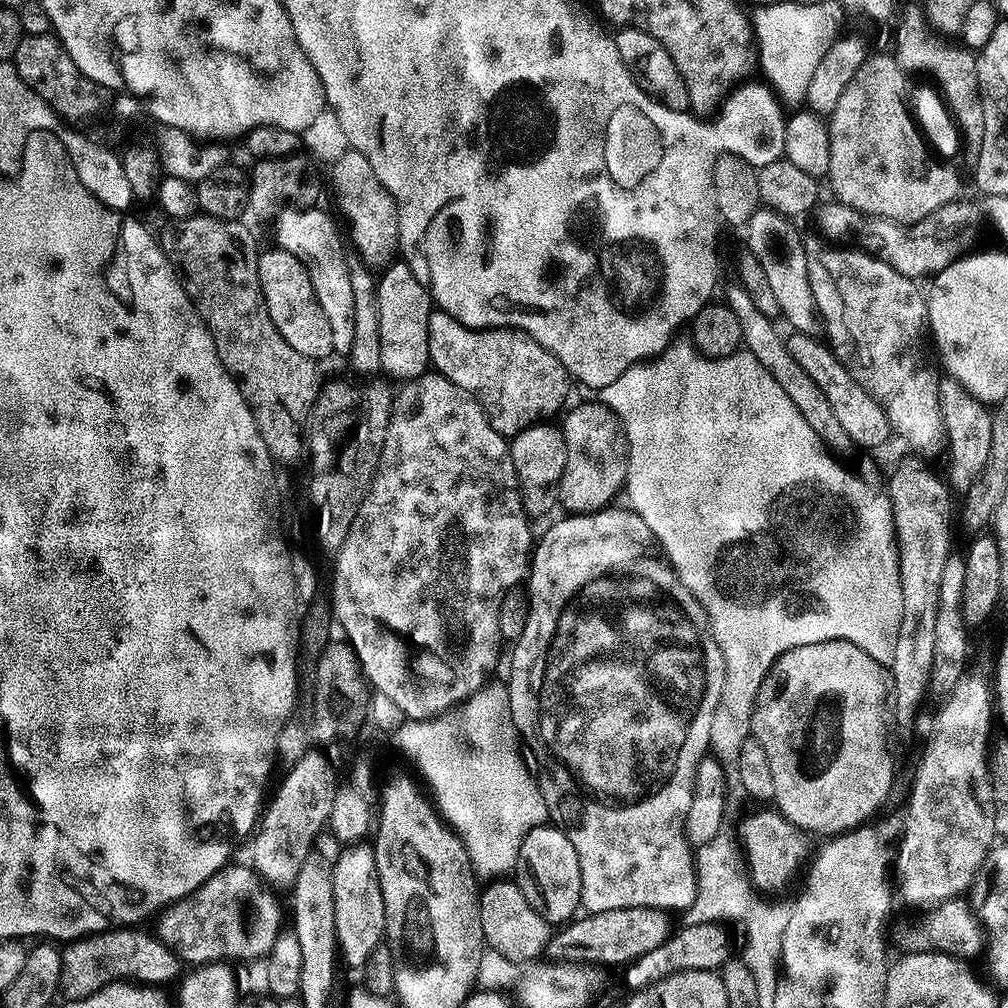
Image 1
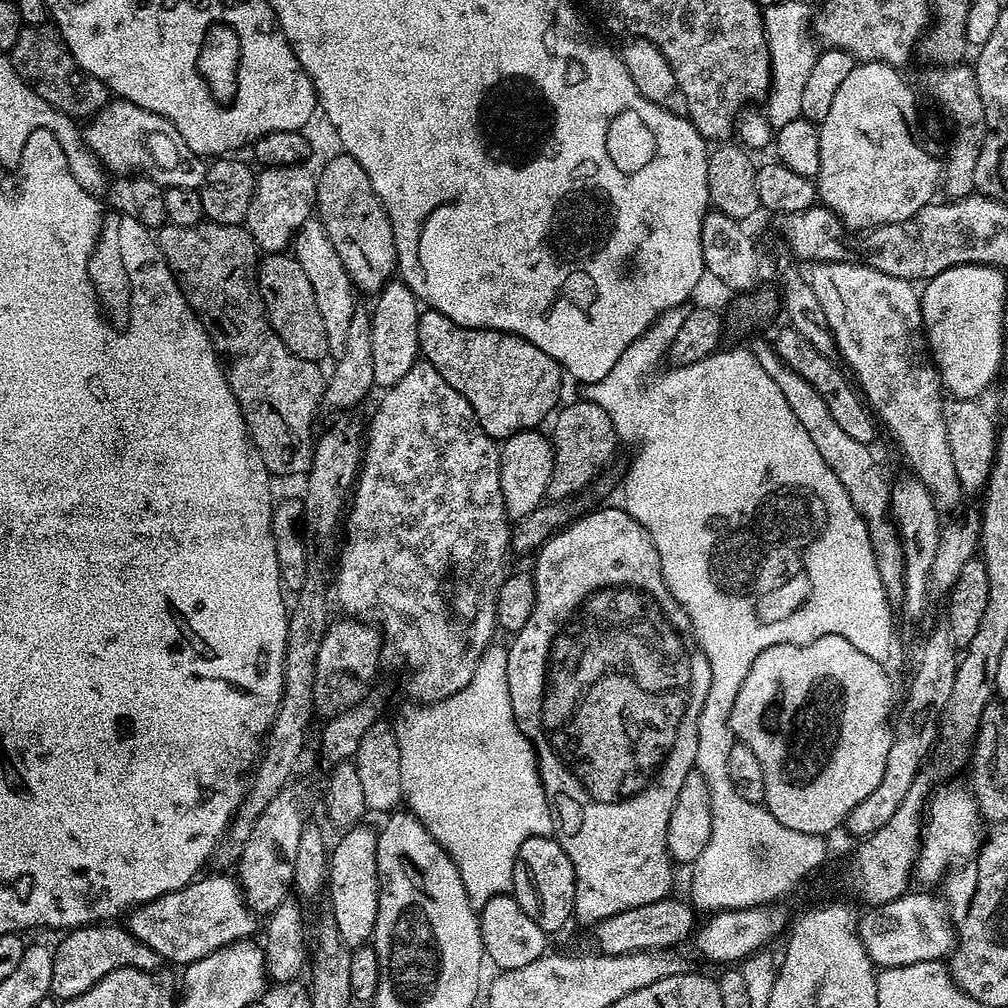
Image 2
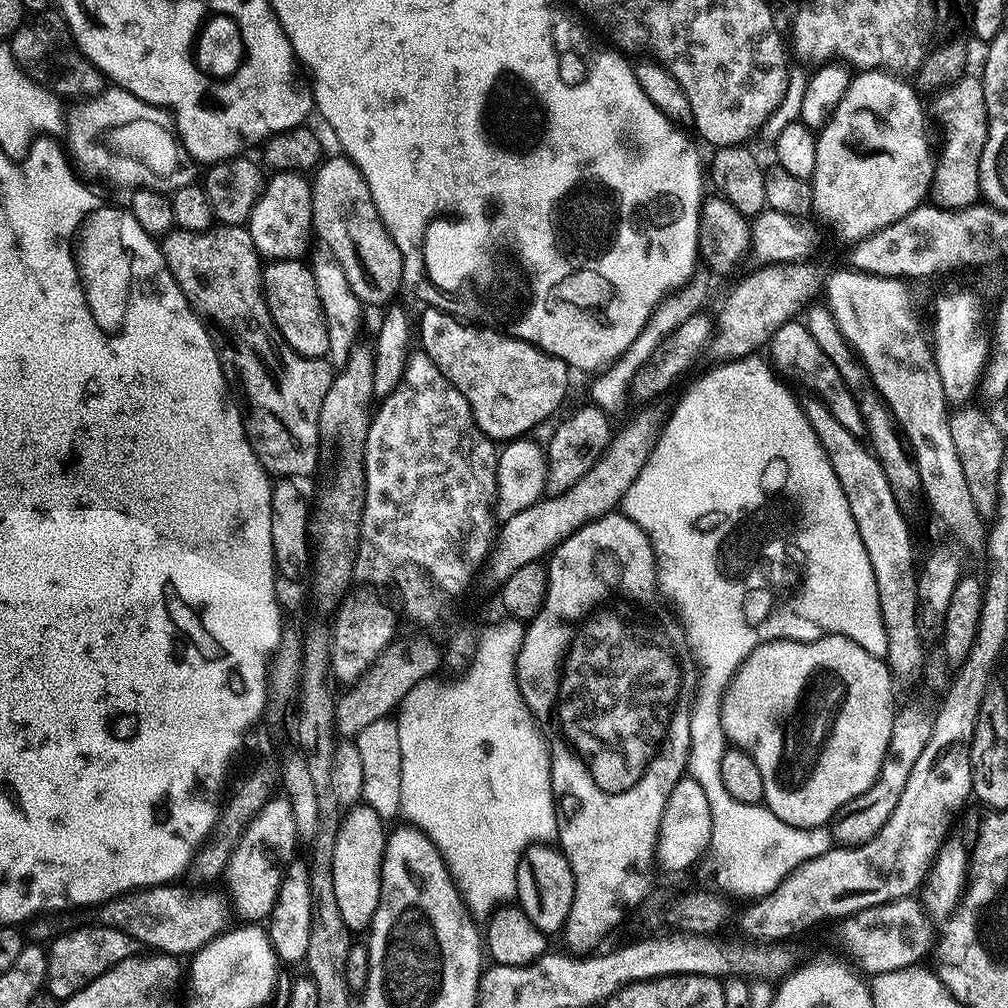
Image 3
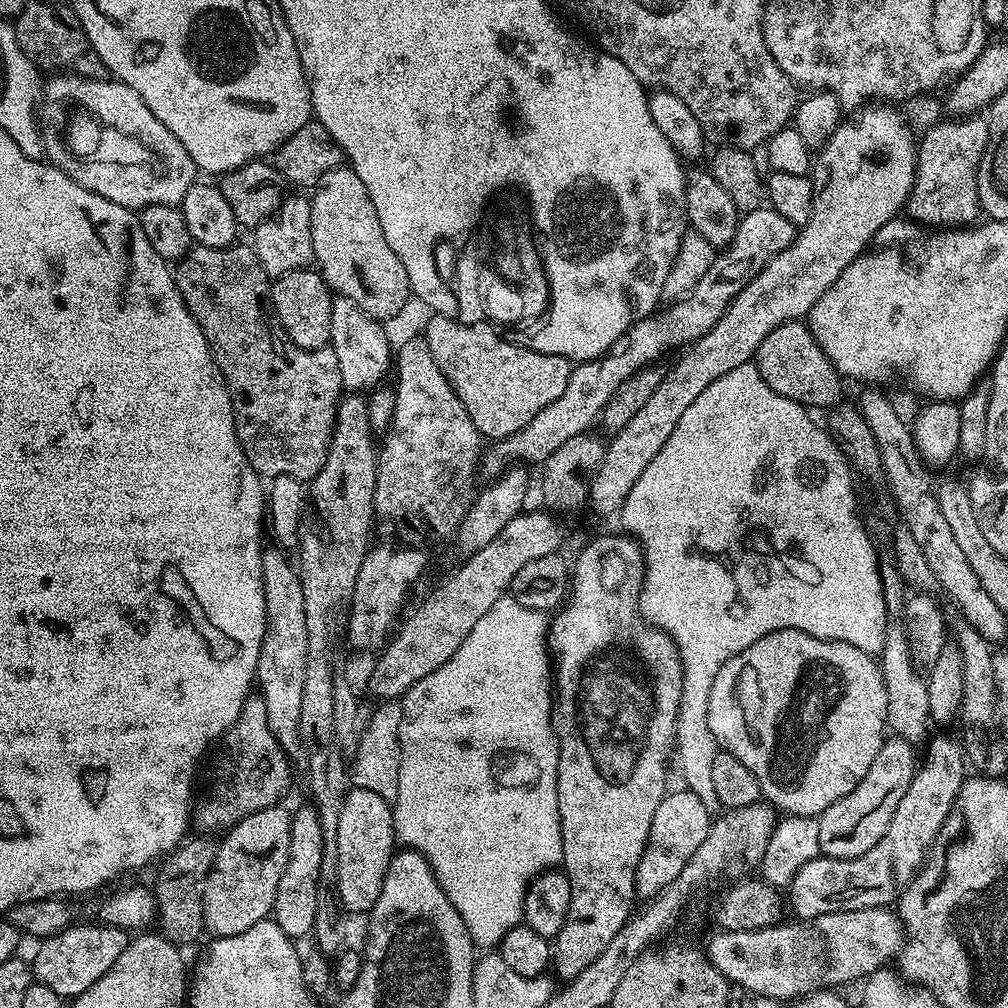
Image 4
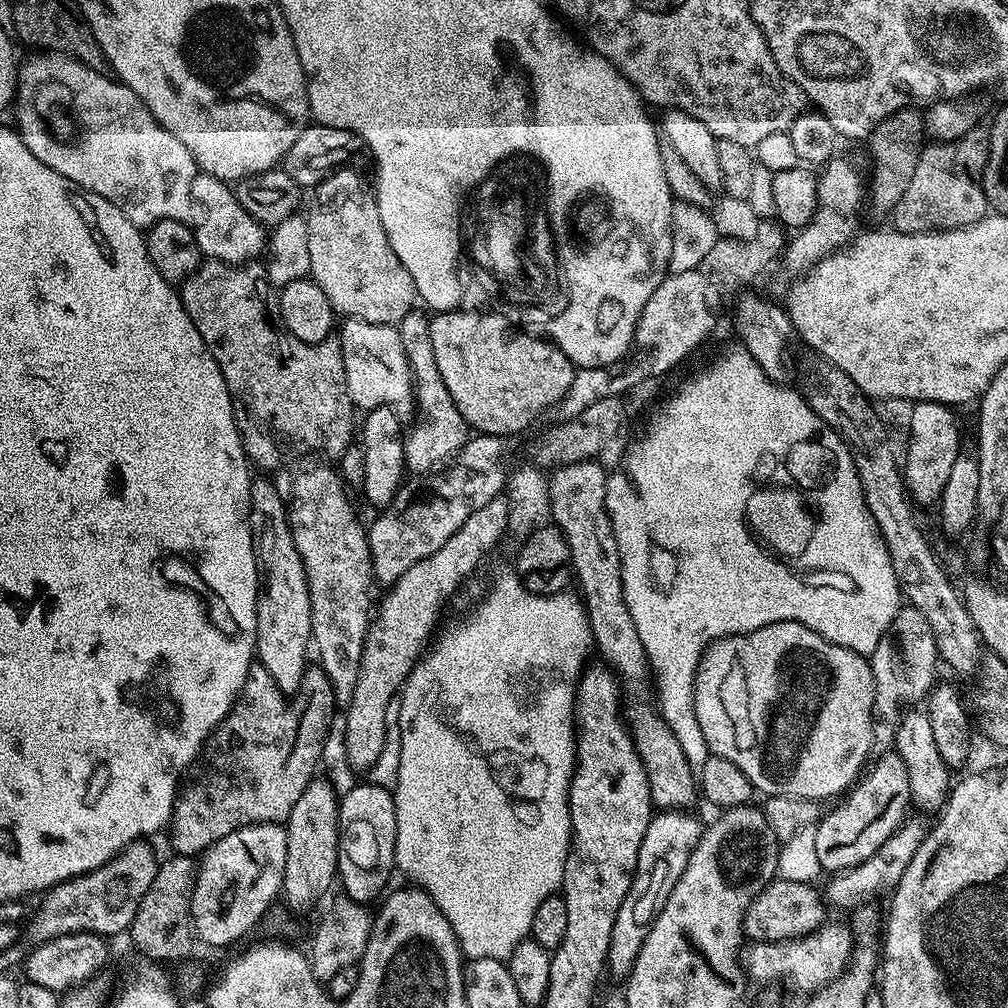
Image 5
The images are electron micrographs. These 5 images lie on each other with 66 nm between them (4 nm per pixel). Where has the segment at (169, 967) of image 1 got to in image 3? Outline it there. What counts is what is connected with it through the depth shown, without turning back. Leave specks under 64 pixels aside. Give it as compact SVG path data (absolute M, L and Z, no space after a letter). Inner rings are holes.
M76 928L73 932L65 931L51 941L48 953L48 974L46 977L47 995L63 1002L78 994L92 980L98 978L108 968L133 955L134 942L126 934L113 928Z

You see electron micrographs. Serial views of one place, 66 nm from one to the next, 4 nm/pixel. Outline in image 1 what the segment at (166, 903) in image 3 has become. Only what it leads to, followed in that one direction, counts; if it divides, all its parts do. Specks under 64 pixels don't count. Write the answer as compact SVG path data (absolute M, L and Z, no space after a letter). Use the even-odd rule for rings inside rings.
M229 863L198 890L169 904L159 913L154 935L185 965L199 966L232 960L259 961L267 956L280 937L280 923L283 920L285 923L286 912L276 901L277 893L263 883L247 863L236 863Z

